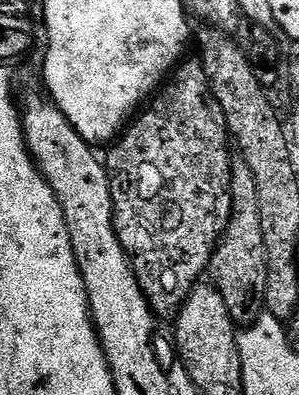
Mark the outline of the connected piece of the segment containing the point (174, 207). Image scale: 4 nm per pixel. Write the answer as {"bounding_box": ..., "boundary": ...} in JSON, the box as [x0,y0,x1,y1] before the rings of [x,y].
{"bounding_box":[106,58,234,314],"boundary":[[[196,58],[187,60],[175,69],[159,95],[127,125],[123,135],[111,145],[112,153],[106,156],[106,167],[112,177],[112,201],[116,206],[116,233],[135,261],[136,277],[157,314],[175,313],[188,299],[203,277],[200,275],[209,271],[212,256],[232,221],[234,169],[228,153],[228,118],[212,94],[203,63]]]}

